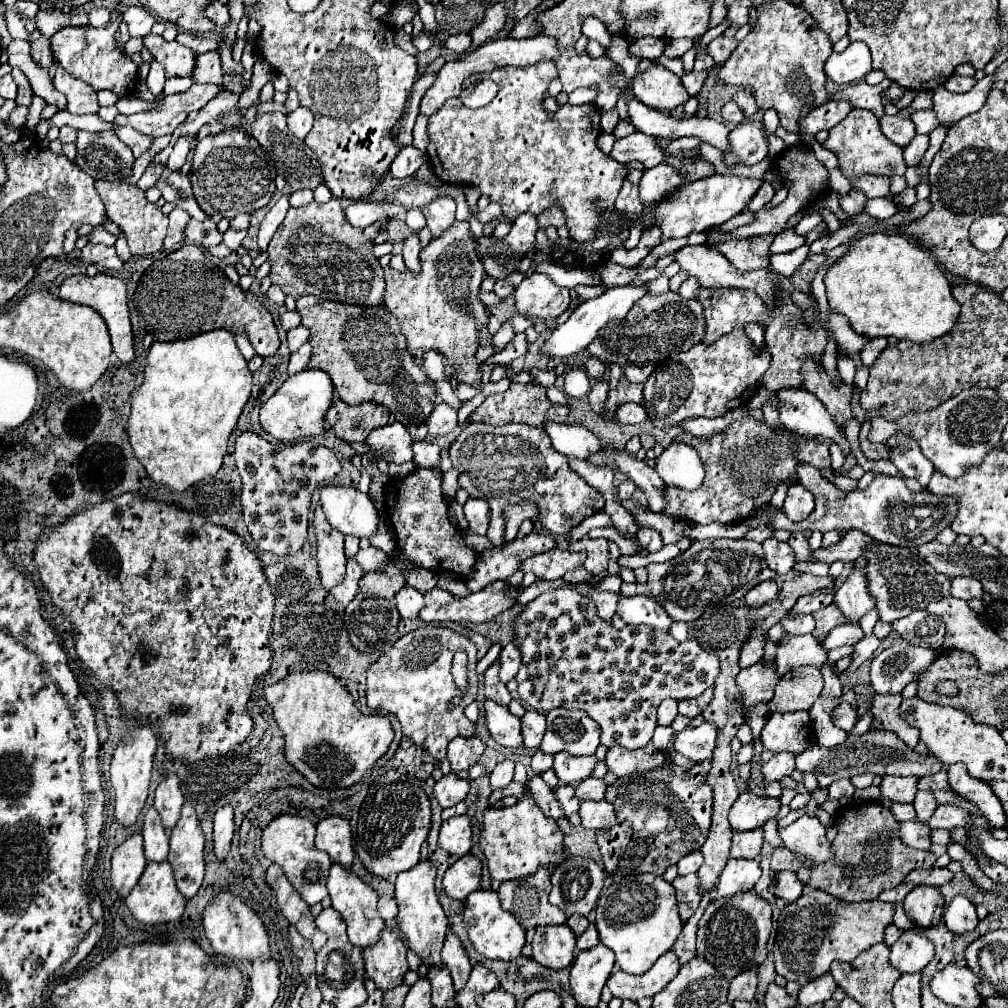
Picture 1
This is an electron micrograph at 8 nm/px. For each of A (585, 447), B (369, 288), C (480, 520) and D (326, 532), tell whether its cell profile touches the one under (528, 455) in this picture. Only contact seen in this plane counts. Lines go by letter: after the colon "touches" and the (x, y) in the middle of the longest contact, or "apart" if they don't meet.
A: touches (552, 445)
B: apart
C: touches (487, 512)
D: apart

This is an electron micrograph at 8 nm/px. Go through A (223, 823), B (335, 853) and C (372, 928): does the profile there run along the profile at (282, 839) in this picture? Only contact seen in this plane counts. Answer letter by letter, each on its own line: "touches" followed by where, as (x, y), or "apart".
A: apart
B: touches (319, 848)
C: touches (327, 878)

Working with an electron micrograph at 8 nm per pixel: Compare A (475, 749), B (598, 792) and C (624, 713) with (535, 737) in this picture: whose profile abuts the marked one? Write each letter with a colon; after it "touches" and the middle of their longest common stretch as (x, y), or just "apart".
A: apart
B: apart
C: touches (536, 710)

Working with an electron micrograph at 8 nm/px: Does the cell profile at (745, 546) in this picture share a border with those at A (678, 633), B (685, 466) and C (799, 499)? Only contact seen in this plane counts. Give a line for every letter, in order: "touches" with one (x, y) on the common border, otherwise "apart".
A: touches (683, 621)
B: apart
C: apart

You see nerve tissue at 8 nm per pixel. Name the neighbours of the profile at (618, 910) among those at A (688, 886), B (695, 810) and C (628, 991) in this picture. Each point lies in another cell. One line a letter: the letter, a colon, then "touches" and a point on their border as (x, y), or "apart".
A: touches (677, 904)
B: touches (639, 873)
C: touches (647, 970)

